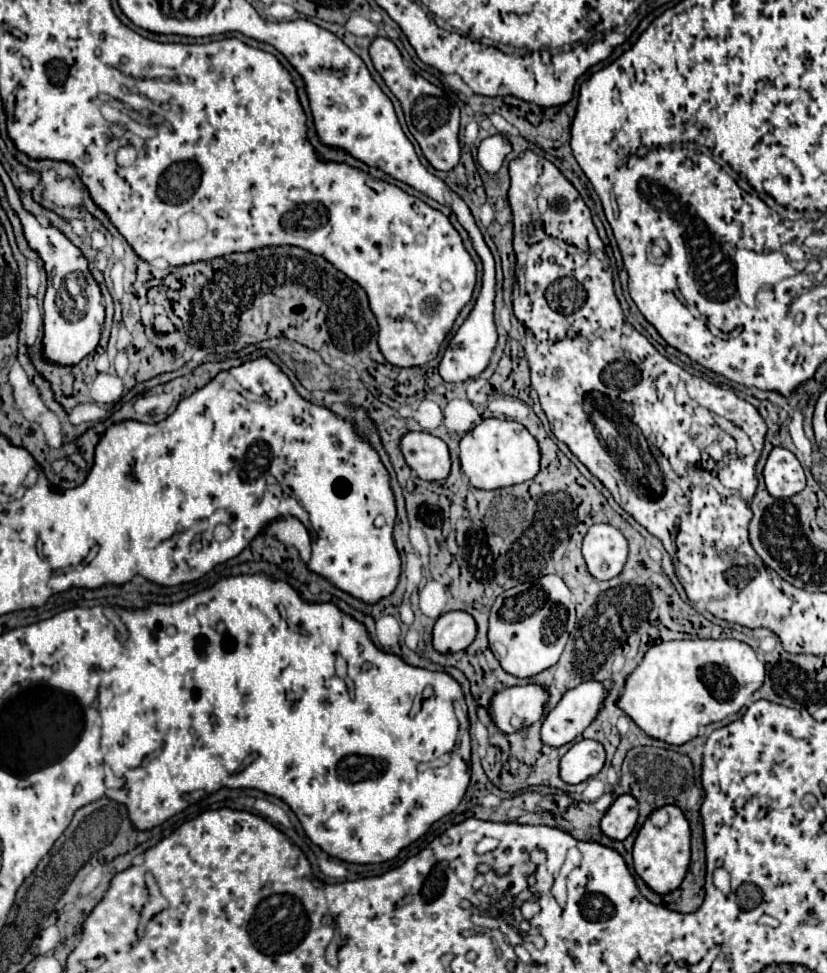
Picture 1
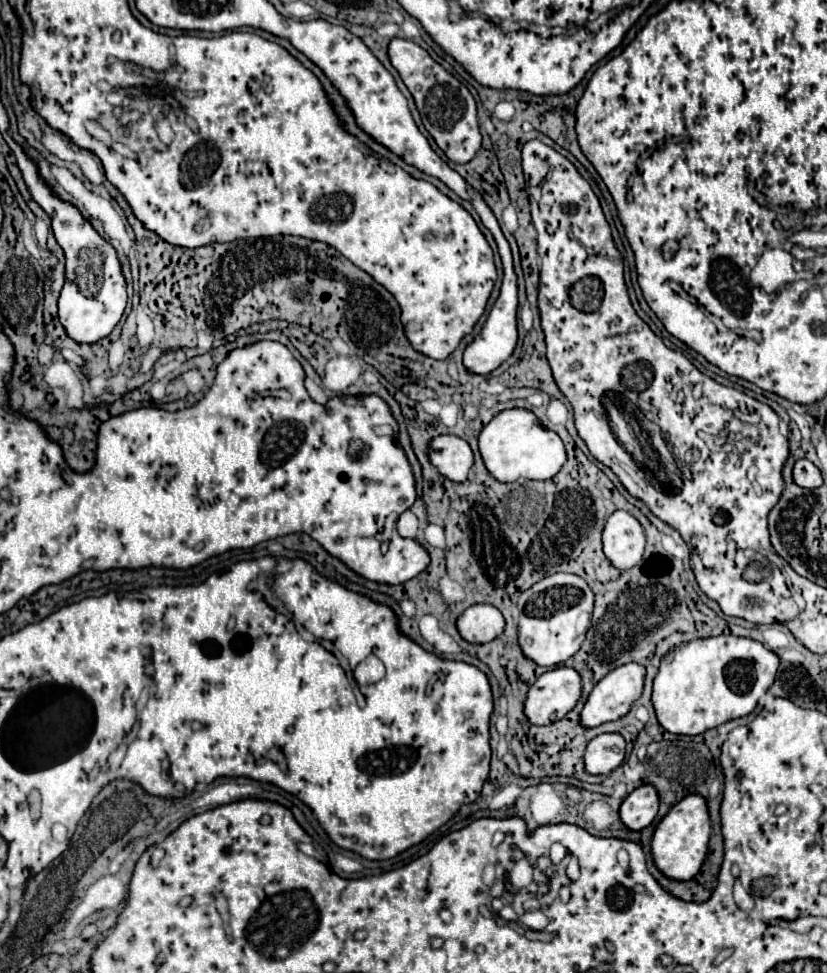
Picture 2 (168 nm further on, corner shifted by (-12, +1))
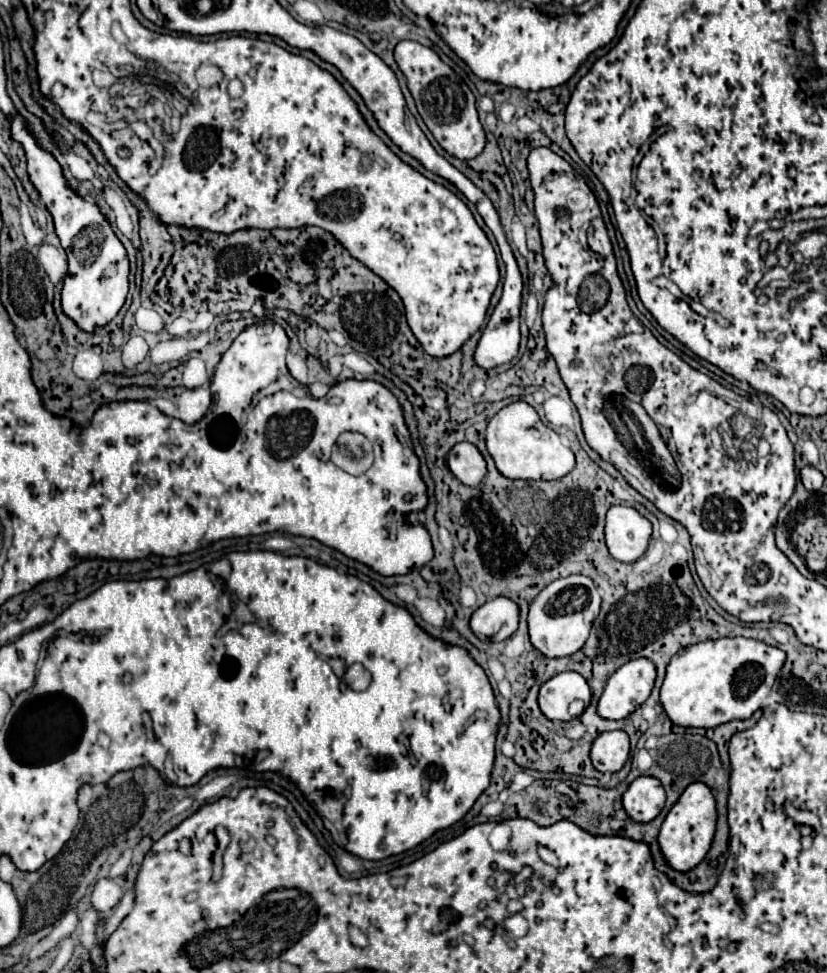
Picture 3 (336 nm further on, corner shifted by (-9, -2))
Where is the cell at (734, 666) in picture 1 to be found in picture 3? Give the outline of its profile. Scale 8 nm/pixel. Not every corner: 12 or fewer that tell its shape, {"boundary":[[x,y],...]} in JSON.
{"boundary":[[753,638],[683,648],[661,704],[715,728],[763,706],[787,654]]}

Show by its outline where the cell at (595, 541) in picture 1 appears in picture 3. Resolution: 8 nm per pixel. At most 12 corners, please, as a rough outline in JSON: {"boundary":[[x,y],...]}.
{"boundary":[[611,506],[605,540],[615,560],[635,562],[651,522],[631,506]]}

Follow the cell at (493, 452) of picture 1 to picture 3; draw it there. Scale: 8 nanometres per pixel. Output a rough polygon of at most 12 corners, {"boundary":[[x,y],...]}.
{"boundary":[[523,400],[485,442],[513,480],[559,480],[575,454]]}

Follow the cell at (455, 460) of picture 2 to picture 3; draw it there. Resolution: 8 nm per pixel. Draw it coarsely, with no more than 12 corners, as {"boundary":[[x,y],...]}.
{"boundary":[[471,442],[449,452],[449,468],[467,486],[487,474],[487,462]]}

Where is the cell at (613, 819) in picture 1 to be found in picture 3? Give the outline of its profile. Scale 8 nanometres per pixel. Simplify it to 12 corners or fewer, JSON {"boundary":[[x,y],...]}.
{"boundary":[[655,776],[635,778],[623,794],[635,822],[651,822],[665,804]]}

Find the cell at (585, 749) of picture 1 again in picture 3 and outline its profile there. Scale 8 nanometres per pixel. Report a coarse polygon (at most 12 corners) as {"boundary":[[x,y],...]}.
{"boundary":[[603,732],[591,748],[599,772],[619,772],[629,758],[629,736]]}

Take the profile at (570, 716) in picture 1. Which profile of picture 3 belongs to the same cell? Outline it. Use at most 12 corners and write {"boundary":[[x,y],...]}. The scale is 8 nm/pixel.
{"boundary":[[649,658],[623,664],[607,682],[597,712],[623,720],[655,684]]}

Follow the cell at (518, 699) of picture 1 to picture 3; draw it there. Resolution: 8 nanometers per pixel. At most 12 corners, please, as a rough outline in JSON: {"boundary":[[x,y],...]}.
{"boundary":[[561,672],[539,690],[539,706],[553,722],[573,720],[573,700],[591,702],[577,672]]}

